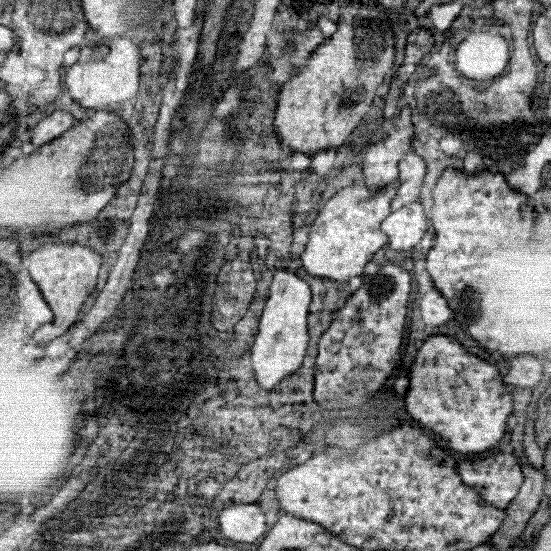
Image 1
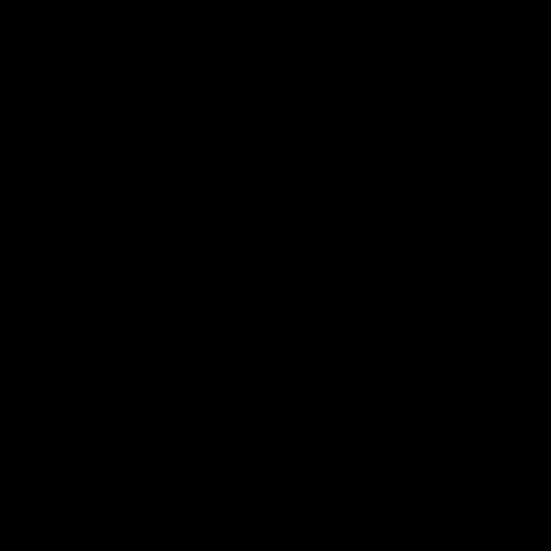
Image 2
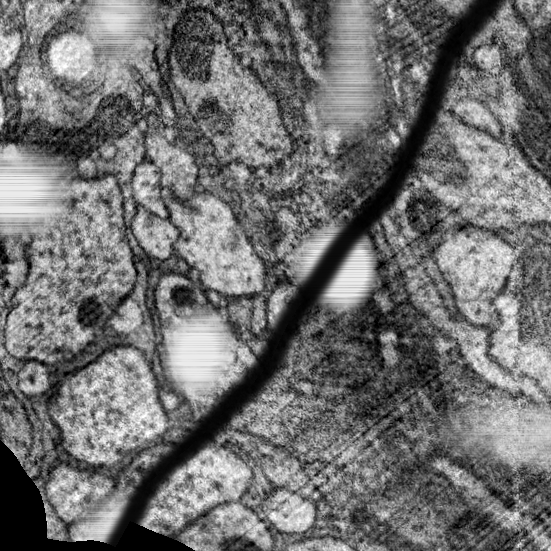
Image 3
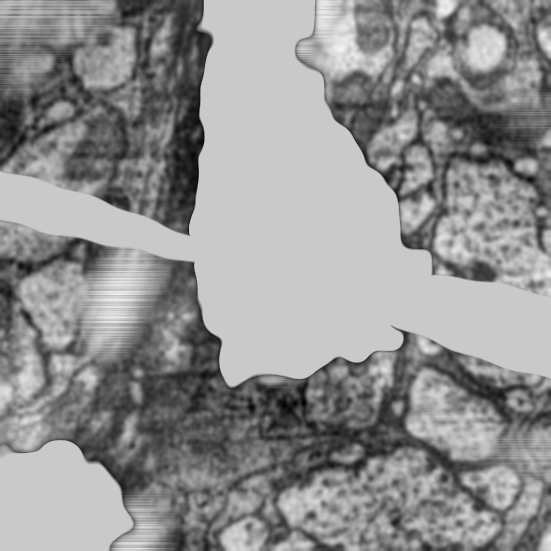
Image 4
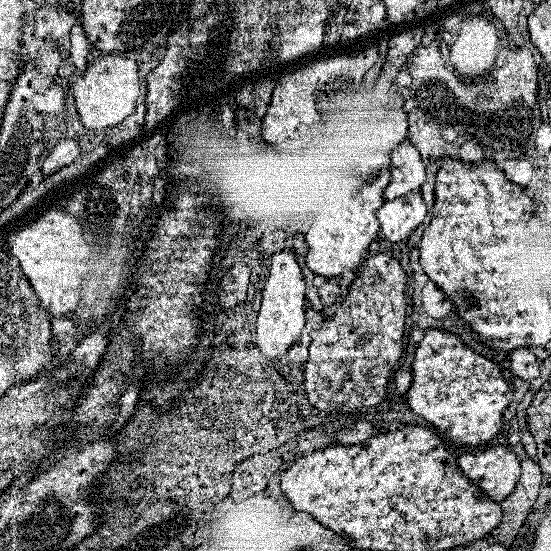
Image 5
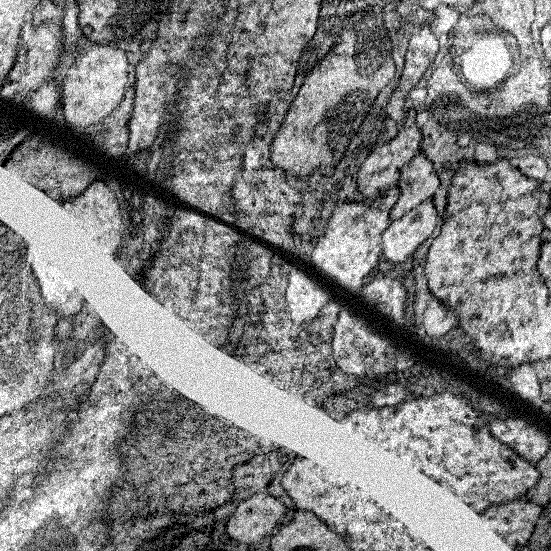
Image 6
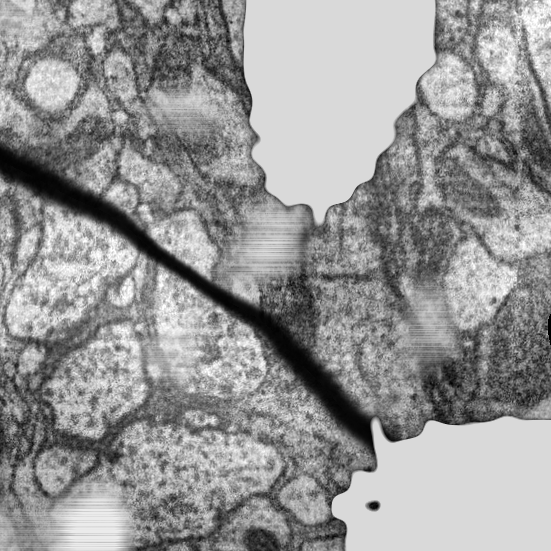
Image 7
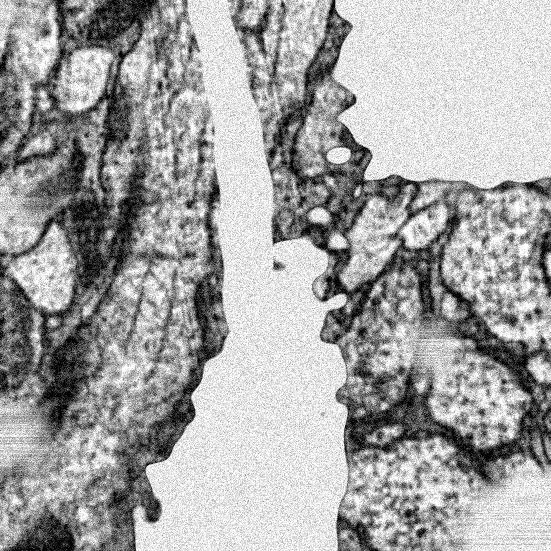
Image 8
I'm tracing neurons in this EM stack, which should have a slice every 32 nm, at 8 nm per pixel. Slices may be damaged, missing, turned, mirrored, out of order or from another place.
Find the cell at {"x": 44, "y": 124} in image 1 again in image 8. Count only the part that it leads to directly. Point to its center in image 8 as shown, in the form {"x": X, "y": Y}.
{"x": 42, "y": 145}

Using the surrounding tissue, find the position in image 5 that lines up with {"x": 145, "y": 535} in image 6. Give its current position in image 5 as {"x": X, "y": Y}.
{"x": 146, "y": 524}

